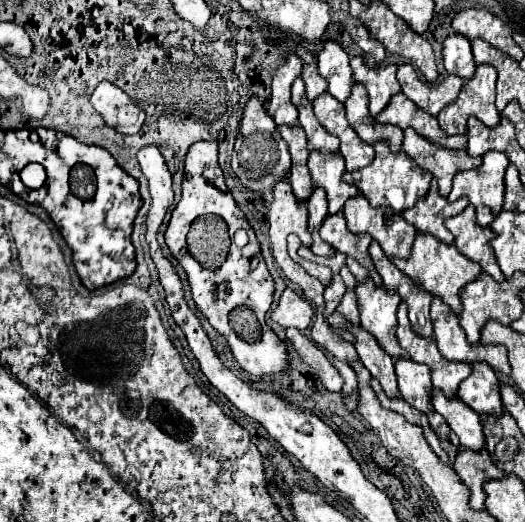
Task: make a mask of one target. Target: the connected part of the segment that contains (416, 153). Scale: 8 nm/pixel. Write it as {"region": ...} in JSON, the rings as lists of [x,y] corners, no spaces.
{"region":[[[405,130],[403,152],[425,172],[431,172],[439,182],[439,194],[443,198],[451,192],[451,182],[457,172],[473,170],[481,166],[481,158],[469,158],[465,150],[437,150],[431,142],[425,142],[415,130]]]}

